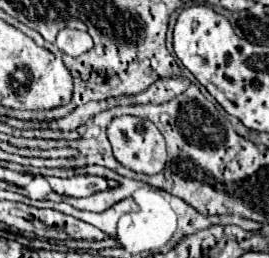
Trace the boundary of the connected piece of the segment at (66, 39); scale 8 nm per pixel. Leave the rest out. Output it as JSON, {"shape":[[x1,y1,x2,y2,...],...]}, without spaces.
{"shape":[[67,28,61,30,61,33,57,35,55,45,61,53,77,57,77,55,83,55,85,51,89,51,93,47,93,39,85,31]]}

